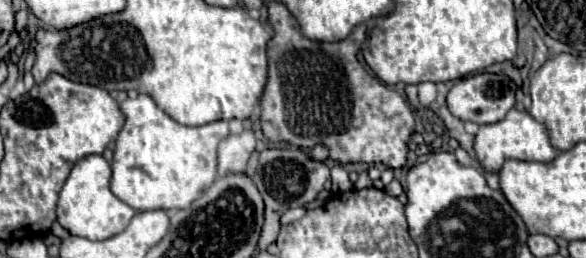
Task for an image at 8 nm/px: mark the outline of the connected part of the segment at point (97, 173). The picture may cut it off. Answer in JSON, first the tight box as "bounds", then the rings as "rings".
{"bounds":[56,156,134,240],"rings":[[[98,156],[82,158],[70,172],[64,188],[60,192],[56,216],[62,228],[66,228],[72,236],[82,236],[88,240],[106,240],[120,234],[134,216],[134,210],[118,200],[110,192],[110,164]]]}

